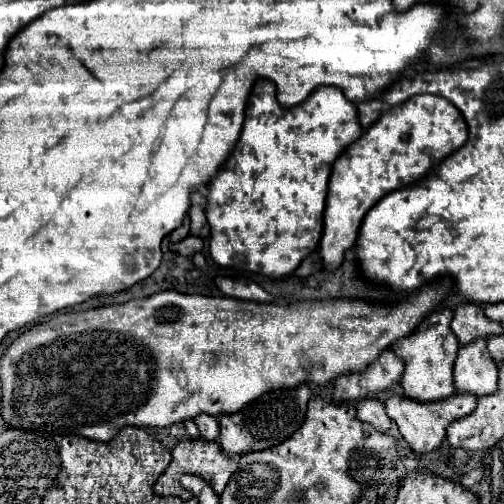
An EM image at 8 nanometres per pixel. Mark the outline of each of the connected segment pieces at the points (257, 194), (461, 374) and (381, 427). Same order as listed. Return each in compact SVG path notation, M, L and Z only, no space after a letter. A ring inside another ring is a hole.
M257 80L253 84L249 102L247 102L247 116L243 122L243 130L241 136L235 144L235 150L229 158L229 166L231 168L221 168L211 184L209 184L209 204L219 206L219 210L205 210L207 220L211 224L211 258L219 264L219 266L231 266L231 268L239 268L239 270L247 270L247 272L259 272L265 276L283 276L293 272L301 260L305 256L309 256L311 252L317 250L321 234L323 234L323 212L325 212L325 200L327 200L327 188L329 188L329 176L331 176L331 166L333 162L343 154L345 146L351 146L359 136L363 134L361 124L359 124L359 112L357 112L357 104L353 104L351 100L345 98L345 94L337 88L329 88L329 86L321 86L313 92L313 96L309 96L305 102L291 106L291 108L283 108L275 102L275 84L271 80Z
M473 340L461 346L455 360L455 388L473 396L493 394L497 390L497 366L487 350L485 340Z
M365 398L365 400L359 400L355 408L357 408L357 416L359 416L361 422L371 424L371 426L373 426L375 430L379 430L379 432L387 432L387 430L389 430L391 420L389 420L389 416L385 414L385 408L383 408L383 404L381 404L379 400L369 400L369 398Z

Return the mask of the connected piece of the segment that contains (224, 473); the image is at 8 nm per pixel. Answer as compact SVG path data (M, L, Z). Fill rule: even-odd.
M195 438L195 440L185 440L181 444L177 444L177 448L173 450L173 462L169 464L169 468L159 476L159 480L155 482L153 486L153 492L157 496L177 496L177 498L183 498L187 500L189 498L189 492L185 492L181 488L181 482L179 478L183 474L193 474L193 476L199 476L203 478L205 482L209 482L209 486L213 488L215 494L221 496L227 480L231 478L231 474L237 470L237 464L239 464L239 456L225 456L219 448L217 442L209 442L209 440L203 440L203 438Z

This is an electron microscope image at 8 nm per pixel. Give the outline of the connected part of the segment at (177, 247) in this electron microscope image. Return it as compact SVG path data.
M187 236L185 240L173 244L173 250L181 256L189 257L193 256L195 252L199 252L203 248L203 240L197 238L197 236Z

